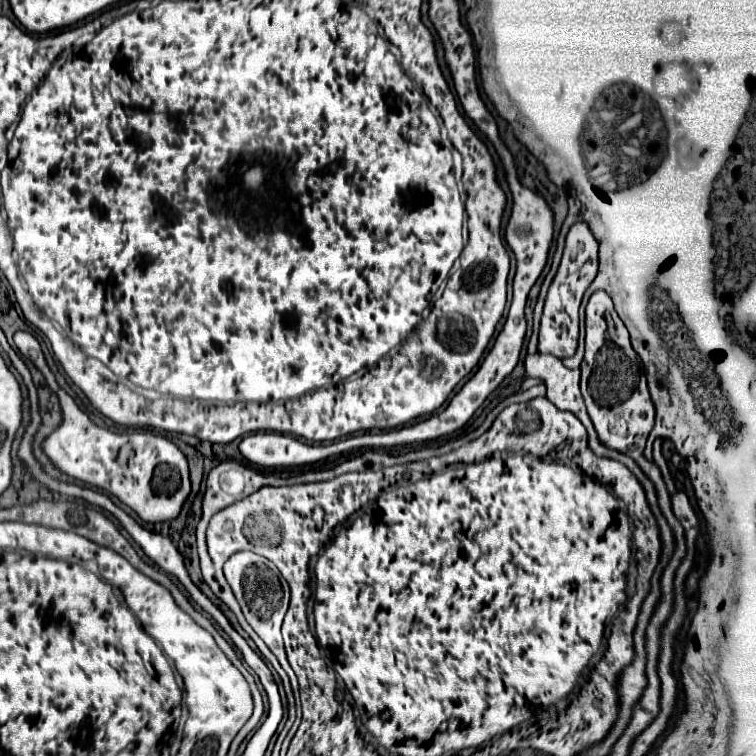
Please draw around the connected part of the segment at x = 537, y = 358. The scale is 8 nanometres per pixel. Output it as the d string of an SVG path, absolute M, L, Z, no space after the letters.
M534 354L534 356L526 356L526 376L528 376L528 378L540 378L540 380L546 384L546 398L548 398L550 402L554 402L558 410L570 410L572 414L578 416L578 420L586 426L588 445L594 454L604 458L620 460L622 464L626 464L626 466L630 468L628 462L630 462L632 458L628 458L628 456L624 456L622 452L607 448L600 443L596 430L594 430L594 424L592 424L592 420L590 420L588 412L586 412L586 404L584 404L584 400L582 400L582 394L580 394L580 386L578 386L578 384L580 384L580 370L570 370L570 368L566 368L556 356Z

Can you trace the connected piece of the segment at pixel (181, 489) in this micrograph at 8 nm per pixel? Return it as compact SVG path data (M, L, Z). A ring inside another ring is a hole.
M20 330L14 334L14 344L26 358L34 362L34 366L44 374L50 390L56 392L60 398L64 422L44 442L44 450L52 458L52 462L68 476L120 498L120 502L130 506L144 522L154 524L174 520L180 514L186 496L190 494L188 462L186 456L178 450L178 446L166 440L164 436L144 432L118 433L96 426L89 416L80 410L74 398L58 386L54 374L50 372L44 360L38 340L30 332Z

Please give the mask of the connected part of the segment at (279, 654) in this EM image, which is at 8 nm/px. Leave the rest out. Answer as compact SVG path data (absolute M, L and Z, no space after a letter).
M236 552L234 556L230 556L228 562L224 564L224 576L226 576L228 584L232 586L232 592L234 592L236 600L240 602L242 612L244 612L248 624L266 642L266 646L278 658L280 666L290 676L292 690L294 690L294 696L298 700L298 680L296 680L296 674L292 672L292 668L290 668L290 664L286 660L284 644L282 644L282 634L280 634L282 618L284 618L286 610L288 610L288 596L290 596L288 582L282 578L280 570L268 558L264 558L260 554L254 554L254 552Z

